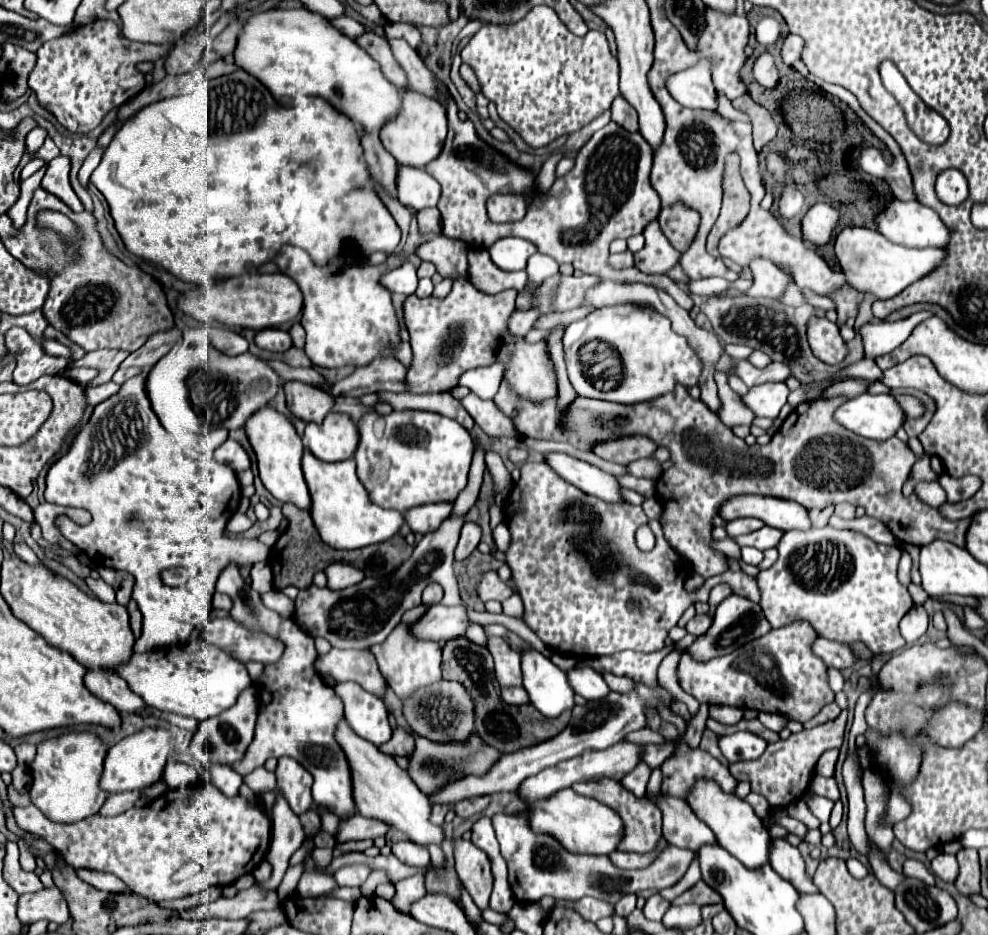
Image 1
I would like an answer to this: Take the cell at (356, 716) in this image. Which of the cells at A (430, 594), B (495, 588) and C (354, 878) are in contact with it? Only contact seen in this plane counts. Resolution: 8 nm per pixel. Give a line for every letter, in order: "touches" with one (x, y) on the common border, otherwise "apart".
A: apart
B: apart
C: apart

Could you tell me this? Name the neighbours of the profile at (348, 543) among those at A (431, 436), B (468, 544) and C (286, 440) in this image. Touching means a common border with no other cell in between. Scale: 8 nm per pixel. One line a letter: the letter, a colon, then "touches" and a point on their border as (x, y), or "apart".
A: touches (367, 491)
B: apart
C: touches (305, 480)

